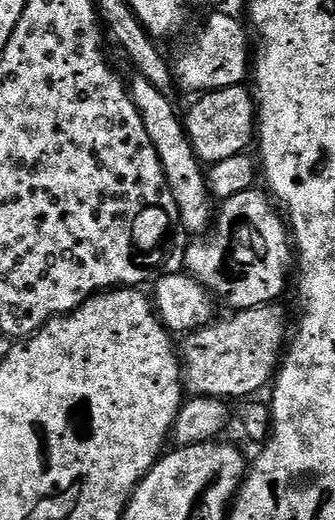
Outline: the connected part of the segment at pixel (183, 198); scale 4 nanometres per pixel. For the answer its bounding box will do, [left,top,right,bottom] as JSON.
[127,74,214,237]

